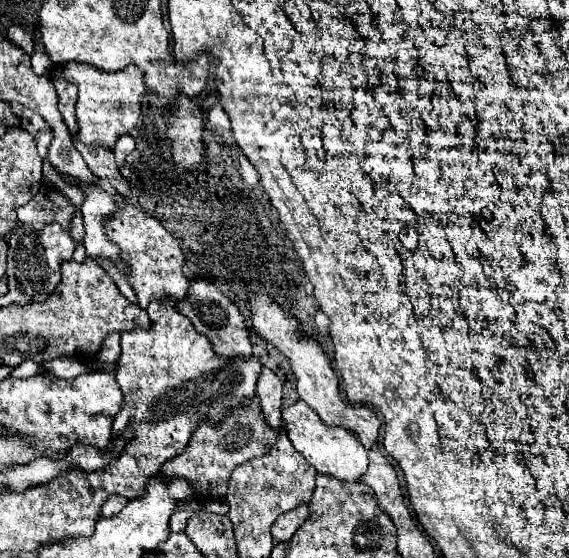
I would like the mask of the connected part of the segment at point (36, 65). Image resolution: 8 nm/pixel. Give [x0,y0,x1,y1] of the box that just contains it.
[31,53,53,75]

